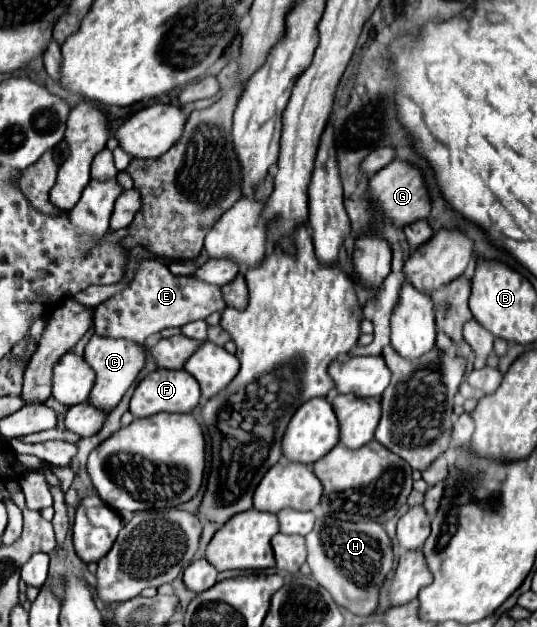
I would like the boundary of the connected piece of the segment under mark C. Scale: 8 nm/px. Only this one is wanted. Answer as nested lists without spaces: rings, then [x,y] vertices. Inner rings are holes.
[[[94,334],[92,340],[88,342],[86,350],[84,350],[84,360],[88,362],[88,366],[96,374],[96,380],[94,380],[94,386],[90,390],[88,402],[94,408],[100,408],[104,414],[108,414],[108,412],[112,412],[112,408],[118,406],[124,392],[134,384],[138,372],[144,366],[146,354],[144,354],[144,348],[138,346],[138,344],[128,344],[126,340],[108,340],[108,338],[102,338],[102,336]]]

